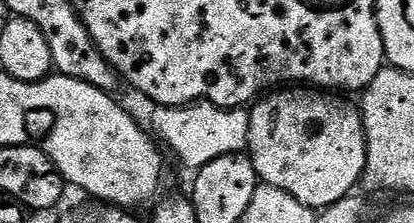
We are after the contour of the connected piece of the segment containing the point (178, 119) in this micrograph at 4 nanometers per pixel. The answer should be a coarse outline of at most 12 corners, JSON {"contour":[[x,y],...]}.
{"contour":[[160,106],[152,131],[191,170],[249,144],[246,109]]}

